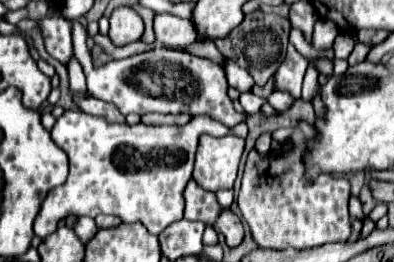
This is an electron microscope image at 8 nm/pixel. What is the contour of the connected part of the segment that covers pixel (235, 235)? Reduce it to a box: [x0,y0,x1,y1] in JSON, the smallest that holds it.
[214,208,244,246]

